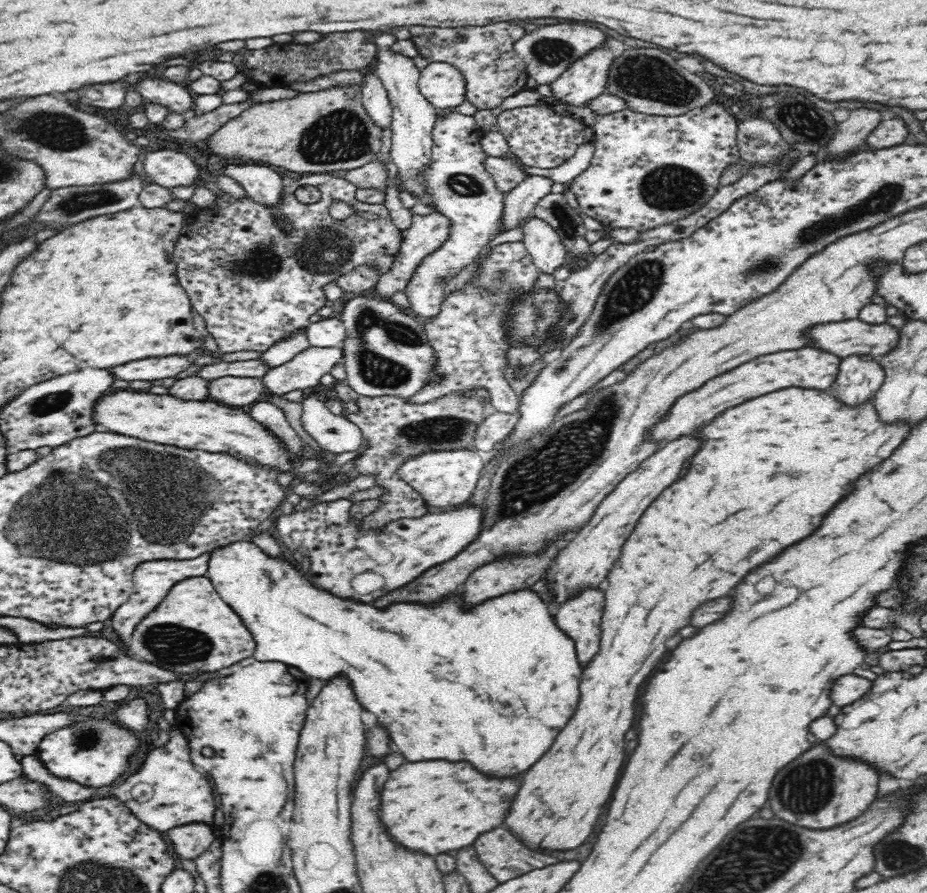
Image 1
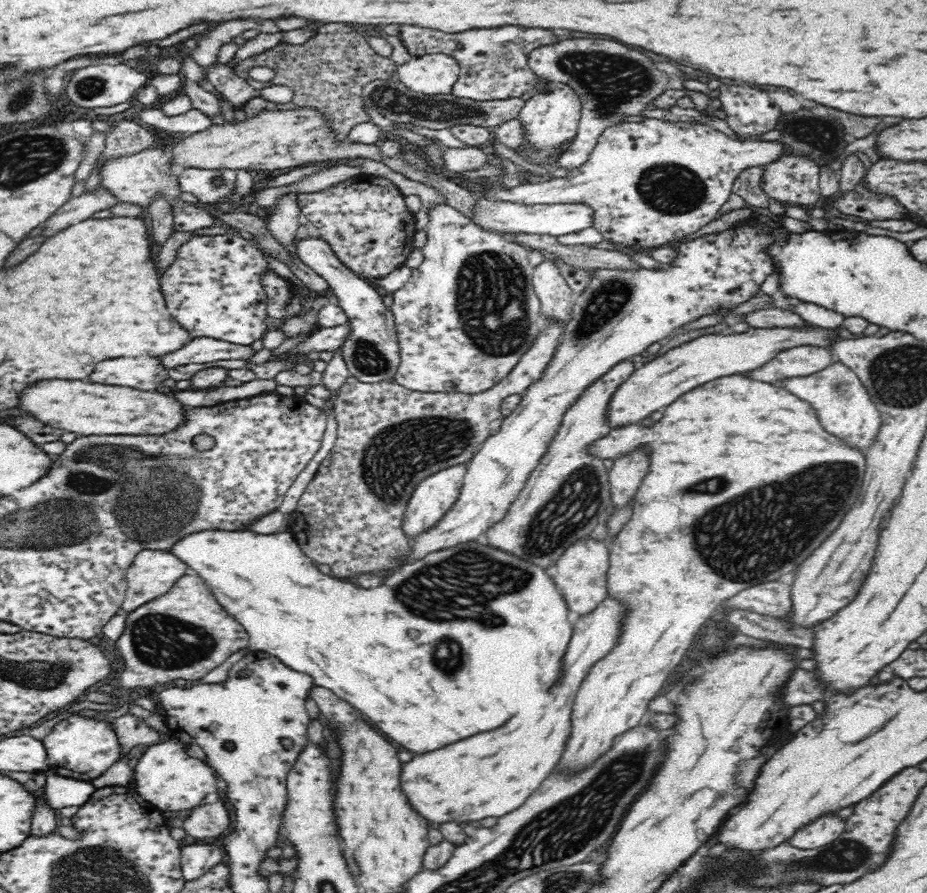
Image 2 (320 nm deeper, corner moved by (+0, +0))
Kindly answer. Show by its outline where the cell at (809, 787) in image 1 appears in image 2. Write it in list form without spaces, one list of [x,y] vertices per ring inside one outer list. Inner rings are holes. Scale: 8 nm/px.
[[[830,814],[817,818],[808,827],[802,827],[790,838],[789,844],[799,850],[815,852],[818,848],[837,840],[842,832],[844,832],[844,820]],[[822,826],[834,826],[834,828],[822,828]]]

